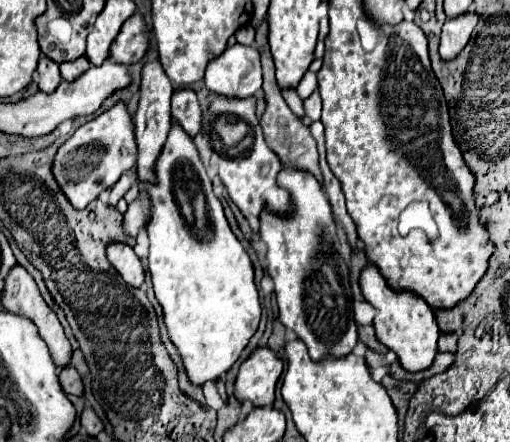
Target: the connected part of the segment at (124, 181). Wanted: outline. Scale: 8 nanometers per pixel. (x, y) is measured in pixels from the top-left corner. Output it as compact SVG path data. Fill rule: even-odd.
M131 170L131 176L129 176L129 174L123 174L123 176L119 178L119 182L111 188L111 194L109 194L109 206L115 206L115 204L117 204L117 200L121 200L121 198L123 198L123 194L131 188L131 184L133 184L133 182L137 182L135 170Z

